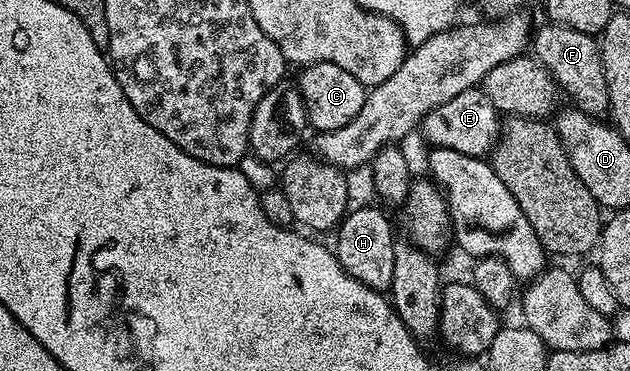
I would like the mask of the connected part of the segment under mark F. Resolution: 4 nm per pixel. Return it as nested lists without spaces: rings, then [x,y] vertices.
[[[543,21],[540,27],[538,24],[534,28],[529,47],[534,58],[554,77],[556,86],[566,98],[567,95],[571,98],[568,100],[574,106],[596,117],[608,114],[611,102],[605,81],[601,43],[596,36],[581,33],[581,29],[569,29],[569,25]]]

